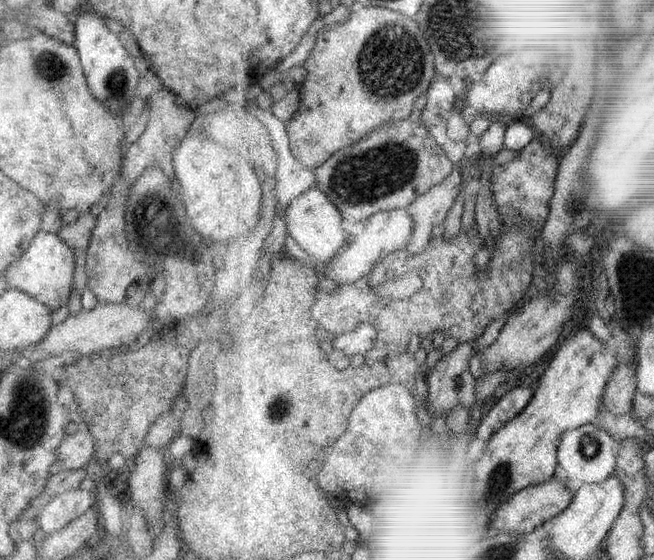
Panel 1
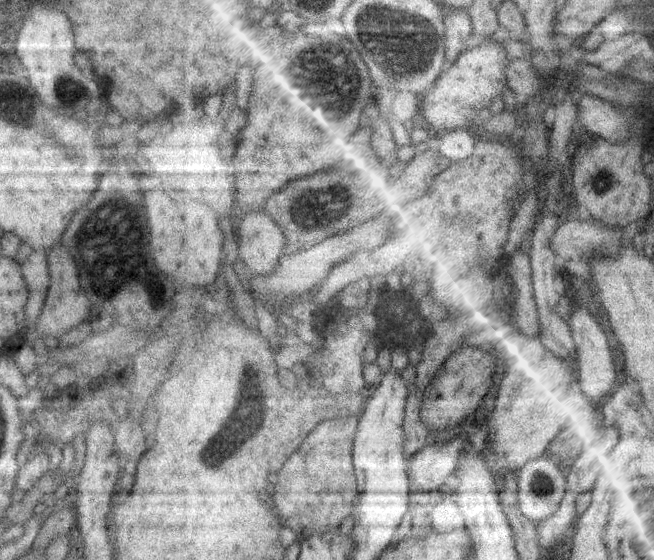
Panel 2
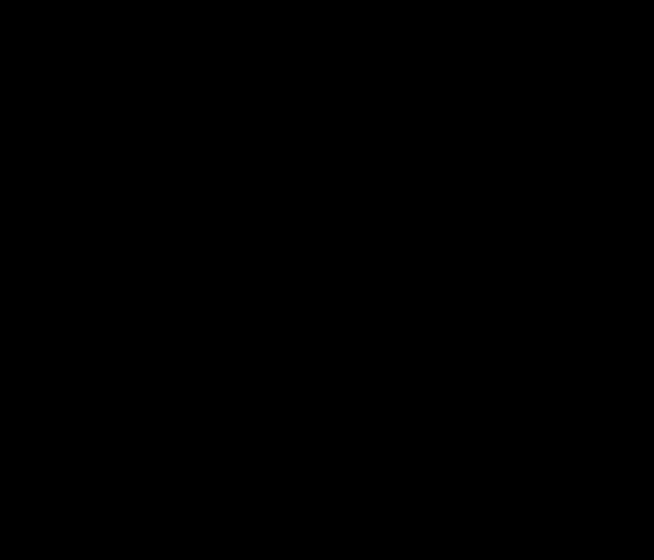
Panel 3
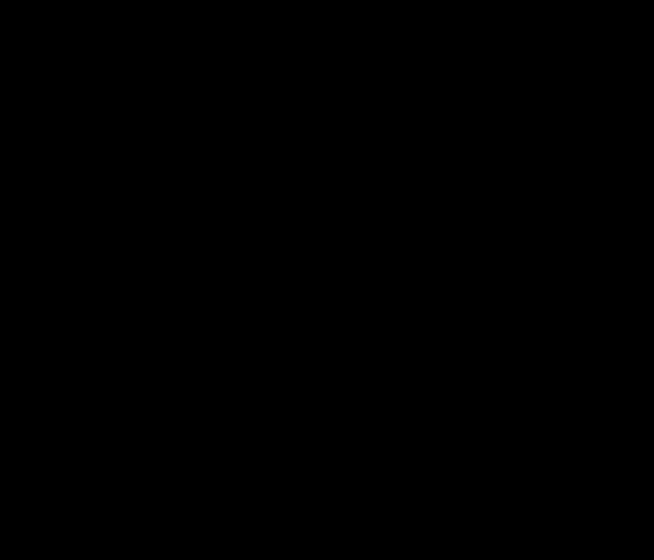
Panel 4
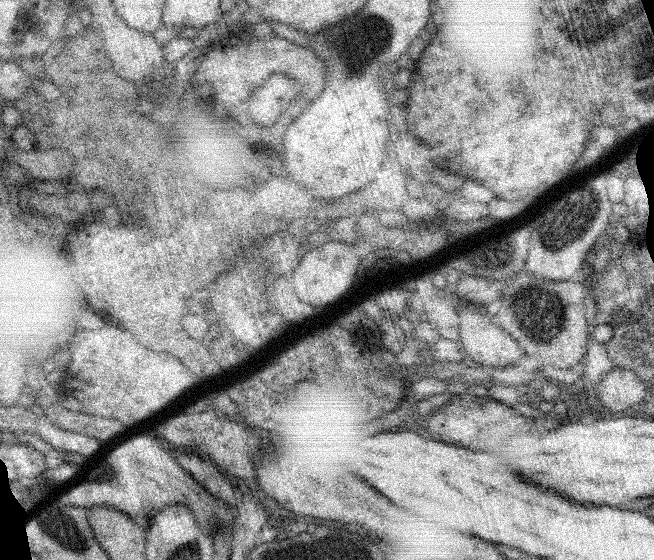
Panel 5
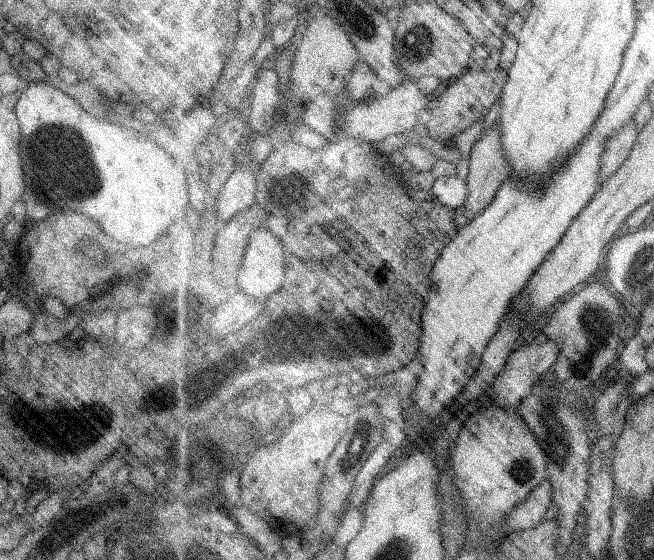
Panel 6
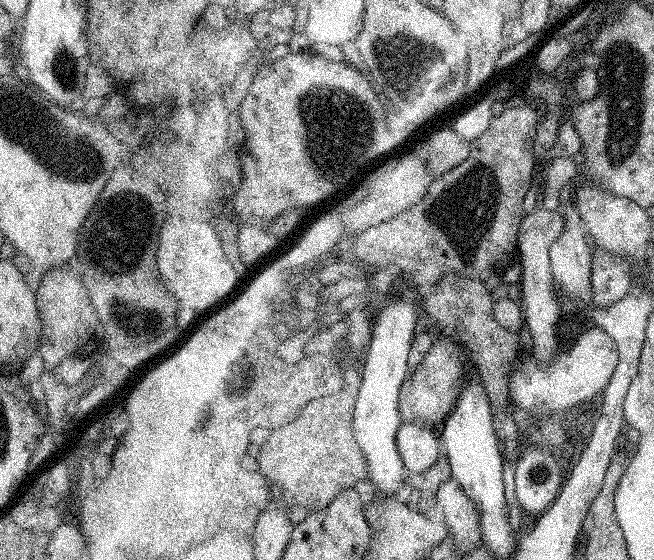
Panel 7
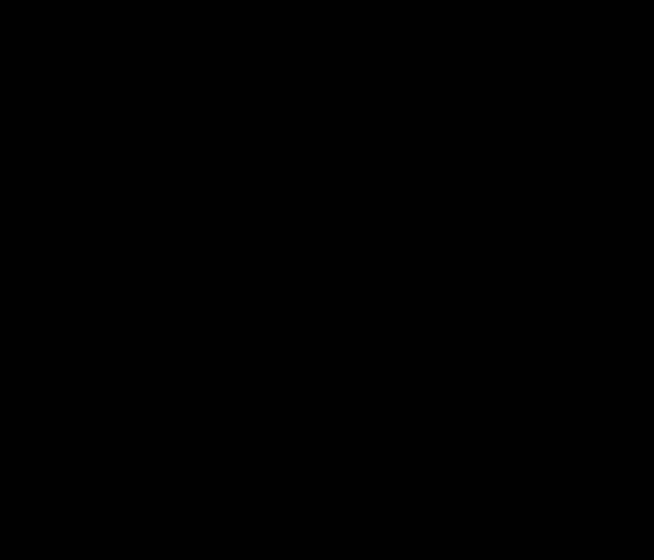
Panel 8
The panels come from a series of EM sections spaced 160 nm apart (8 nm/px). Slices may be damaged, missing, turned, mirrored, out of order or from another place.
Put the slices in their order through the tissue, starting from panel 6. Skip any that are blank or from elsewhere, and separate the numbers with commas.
6, 5, 1, 2, 7

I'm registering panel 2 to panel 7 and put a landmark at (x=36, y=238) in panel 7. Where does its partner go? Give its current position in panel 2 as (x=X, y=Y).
(x=43, y=233)

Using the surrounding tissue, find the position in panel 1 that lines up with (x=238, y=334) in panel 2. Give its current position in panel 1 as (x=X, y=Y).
(x=293, y=304)

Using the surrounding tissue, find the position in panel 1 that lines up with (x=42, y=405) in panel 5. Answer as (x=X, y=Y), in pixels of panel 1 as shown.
(x=365, y=538)

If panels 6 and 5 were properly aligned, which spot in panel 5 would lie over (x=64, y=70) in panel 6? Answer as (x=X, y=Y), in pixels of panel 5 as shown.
(x=431, y=25)

